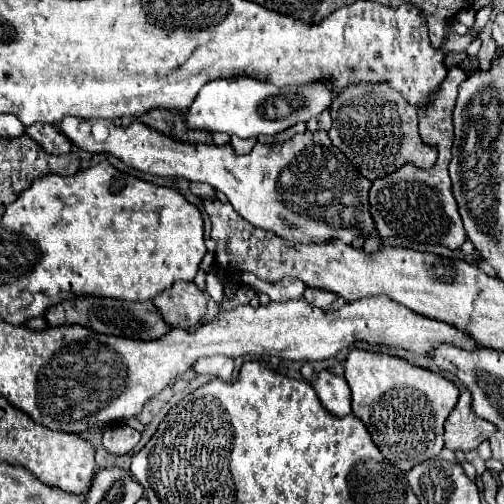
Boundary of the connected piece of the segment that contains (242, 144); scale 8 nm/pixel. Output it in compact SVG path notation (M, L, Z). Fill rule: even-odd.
M231 136L231 148L233 148L233 152L235 154L247 154L255 144L257 144L257 138L247 138L247 140L243 140L243 138L237 138L237 136Z

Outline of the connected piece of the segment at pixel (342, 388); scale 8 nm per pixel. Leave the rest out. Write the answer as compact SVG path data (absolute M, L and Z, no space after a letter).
M323 370L317 374L313 388L315 388L321 404L331 414L337 414L337 416L351 414L351 390L349 390L349 384L345 378Z

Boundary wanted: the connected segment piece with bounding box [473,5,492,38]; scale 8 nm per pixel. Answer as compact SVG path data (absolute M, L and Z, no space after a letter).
M488 5L476 12L475 22L473 25L475 38L479 37L481 31L483 30L483 28L489 21L489 16L491 14L491 10L492 10L491 6Z

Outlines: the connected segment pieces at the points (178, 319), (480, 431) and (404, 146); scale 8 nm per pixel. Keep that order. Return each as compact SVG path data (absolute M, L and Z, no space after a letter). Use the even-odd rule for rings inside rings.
M175 282L153 298L157 310L169 326L189 330L207 312L207 294L195 286L195 282Z
M465 390L459 396L455 410L445 422L445 448L449 450L475 450L483 440L495 432L495 426L483 418L477 418L471 410L471 392Z
M387 82L347 86L337 94L329 112L333 116L333 126L329 130L331 142L371 182L399 170L403 164L433 168L437 162L437 148L425 144L419 136L417 106L409 104L401 92L387 86Z

